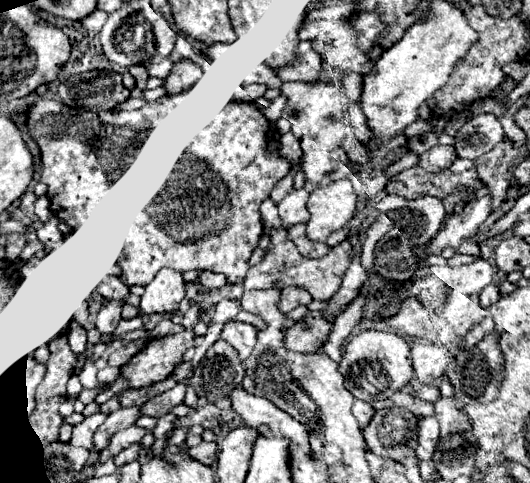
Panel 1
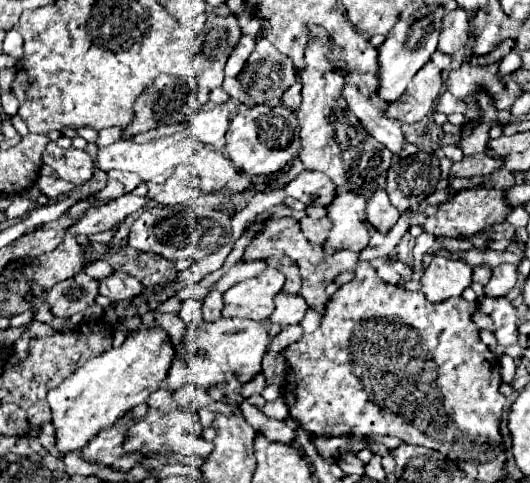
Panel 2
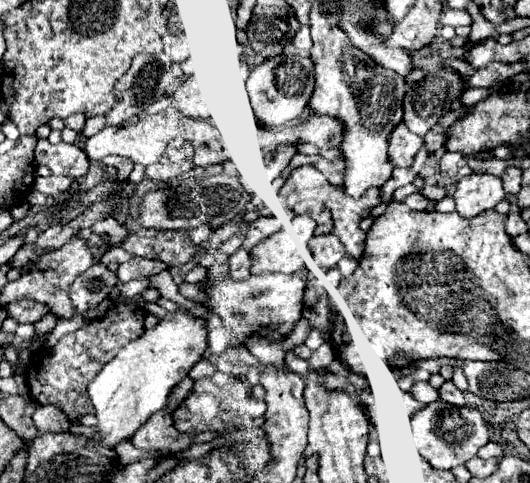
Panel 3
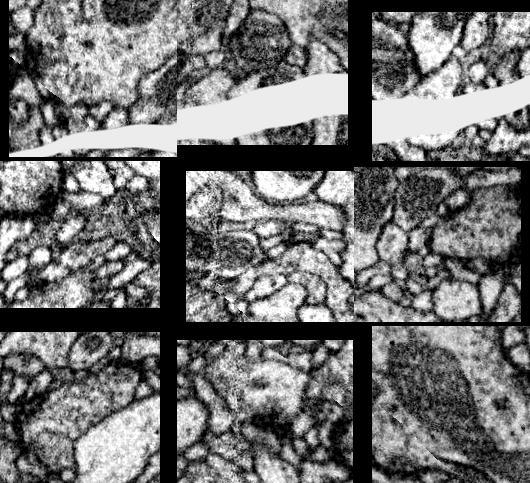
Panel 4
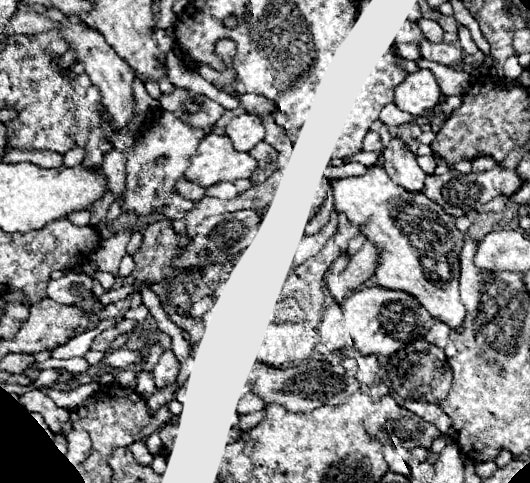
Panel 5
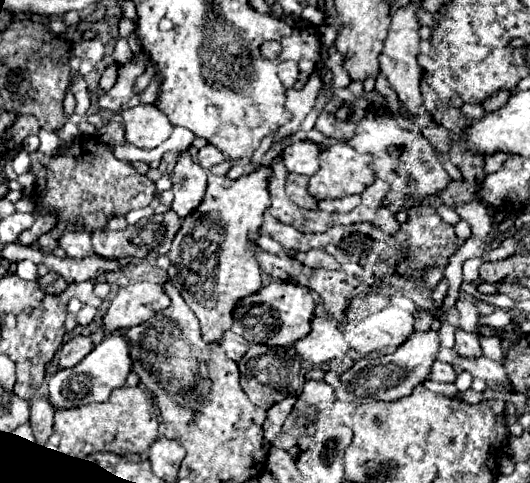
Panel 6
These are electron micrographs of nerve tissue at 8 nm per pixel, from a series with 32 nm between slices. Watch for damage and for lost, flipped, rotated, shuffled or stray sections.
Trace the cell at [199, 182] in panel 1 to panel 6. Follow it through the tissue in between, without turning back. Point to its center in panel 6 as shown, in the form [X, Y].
[212, 79]

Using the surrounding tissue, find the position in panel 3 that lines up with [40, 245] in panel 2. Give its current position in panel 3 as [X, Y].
[51, 244]

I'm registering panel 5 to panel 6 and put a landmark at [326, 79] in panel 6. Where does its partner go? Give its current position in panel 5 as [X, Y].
[191, 70]

